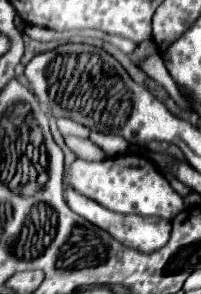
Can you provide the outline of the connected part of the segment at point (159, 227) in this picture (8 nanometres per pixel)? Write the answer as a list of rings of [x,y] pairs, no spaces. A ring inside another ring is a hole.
[[[66,187],[66,203],[74,213],[82,215],[96,227],[108,231],[114,239],[118,239],[126,247],[134,247],[142,253],[150,253],[150,251],[164,247],[170,237],[170,231],[172,231],[172,225],[166,219],[144,219],[142,215],[116,215],[114,211],[108,211],[108,209],[100,207],[98,203],[92,203],[92,199],[84,199],[84,195],[76,195],[76,191],[72,191],[72,187]]]

